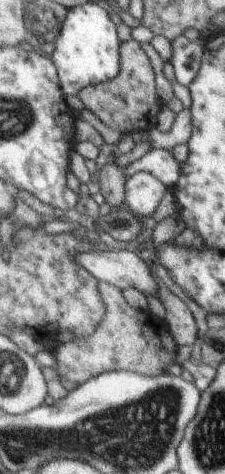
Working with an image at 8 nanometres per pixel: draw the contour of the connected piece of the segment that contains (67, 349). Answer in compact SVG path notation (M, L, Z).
M100 281L98 290L106 305L106 312L94 333L90 336L74 336L71 341L61 344L53 343L51 351L56 362L55 370L66 392L104 372L123 369L146 376L157 376L169 365L175 364L178 346L176 340L172 340L172 334L168 332L163 319L157 319L148 311L132 308L124 300L125 291L115 285Z

